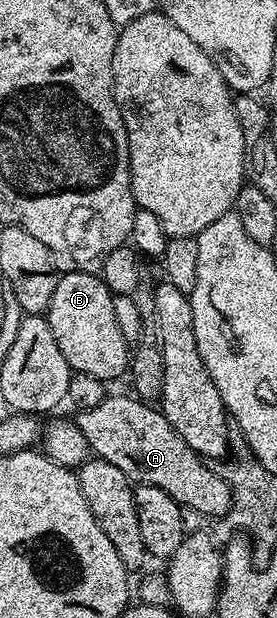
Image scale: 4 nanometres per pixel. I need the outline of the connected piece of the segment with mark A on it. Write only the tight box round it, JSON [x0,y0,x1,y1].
[77,394,233,519]

